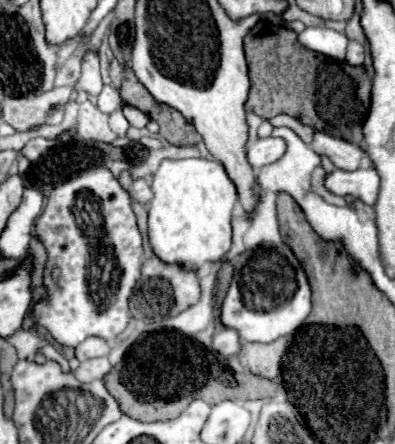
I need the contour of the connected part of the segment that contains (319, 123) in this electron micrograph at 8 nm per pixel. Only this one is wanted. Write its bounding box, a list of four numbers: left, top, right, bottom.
[244,22,372,142]

